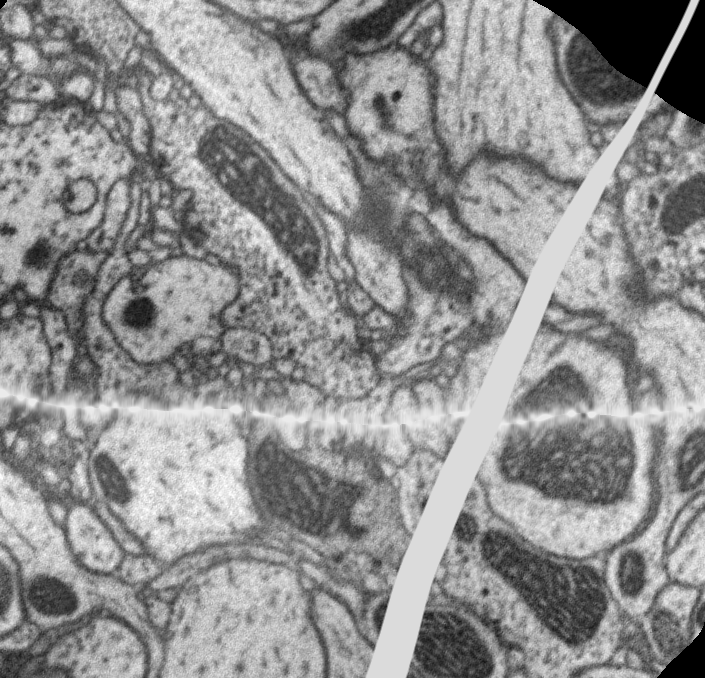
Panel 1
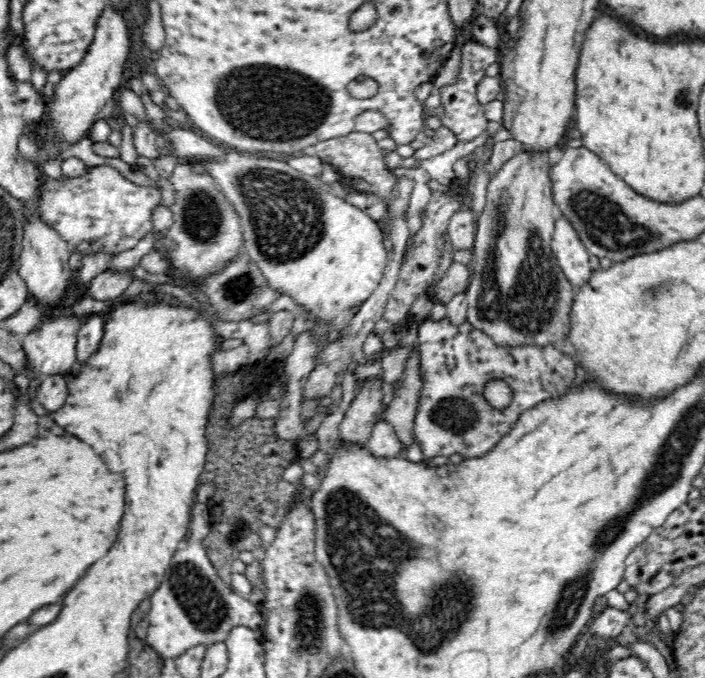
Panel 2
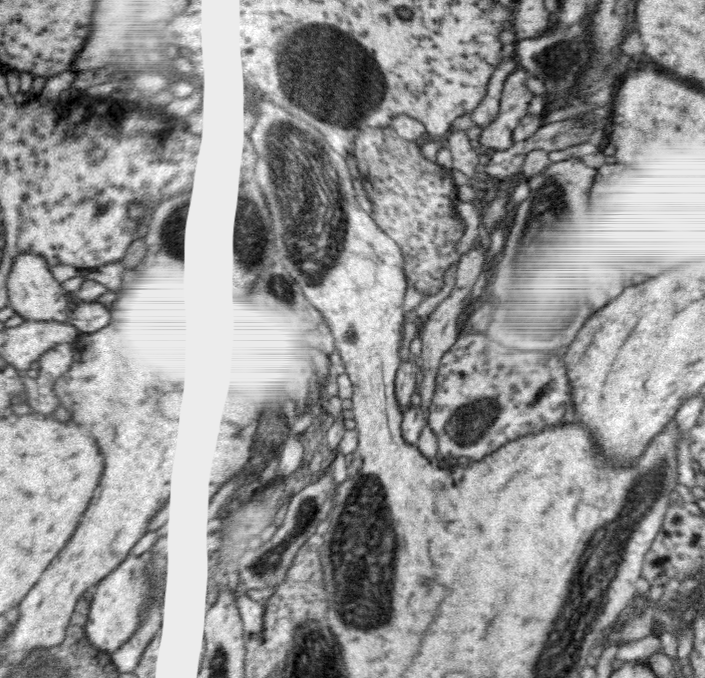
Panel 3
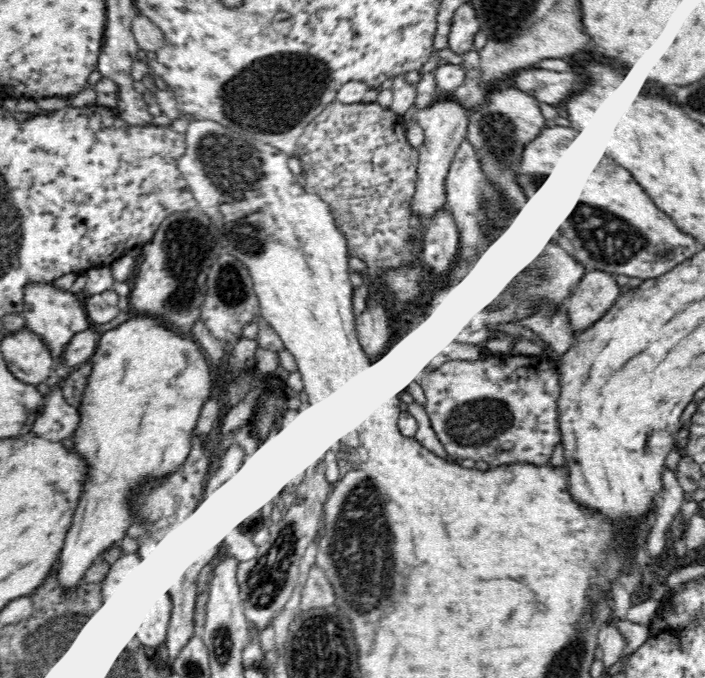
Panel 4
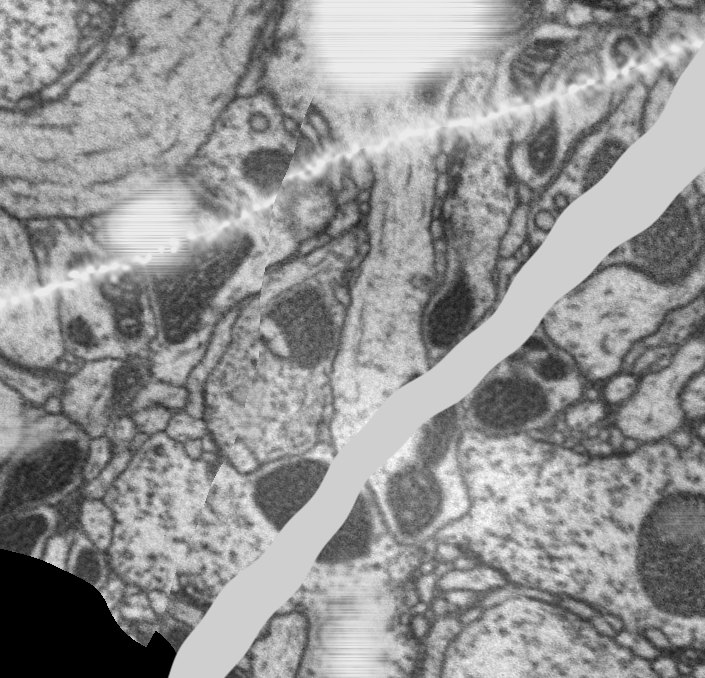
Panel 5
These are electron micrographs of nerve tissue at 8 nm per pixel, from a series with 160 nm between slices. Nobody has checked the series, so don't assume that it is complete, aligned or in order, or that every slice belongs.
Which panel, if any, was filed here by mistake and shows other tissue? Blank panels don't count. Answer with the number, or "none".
none

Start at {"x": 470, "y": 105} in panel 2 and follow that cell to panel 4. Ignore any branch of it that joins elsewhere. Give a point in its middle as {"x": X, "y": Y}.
{"x": 460, "y": 40}

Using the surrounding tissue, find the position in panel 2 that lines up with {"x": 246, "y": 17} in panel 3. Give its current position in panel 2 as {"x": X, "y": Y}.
{"x": 175, "y": 57}

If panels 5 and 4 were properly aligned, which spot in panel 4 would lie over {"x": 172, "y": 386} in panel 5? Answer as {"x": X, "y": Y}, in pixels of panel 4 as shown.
{"x": 443, "y": 119}

